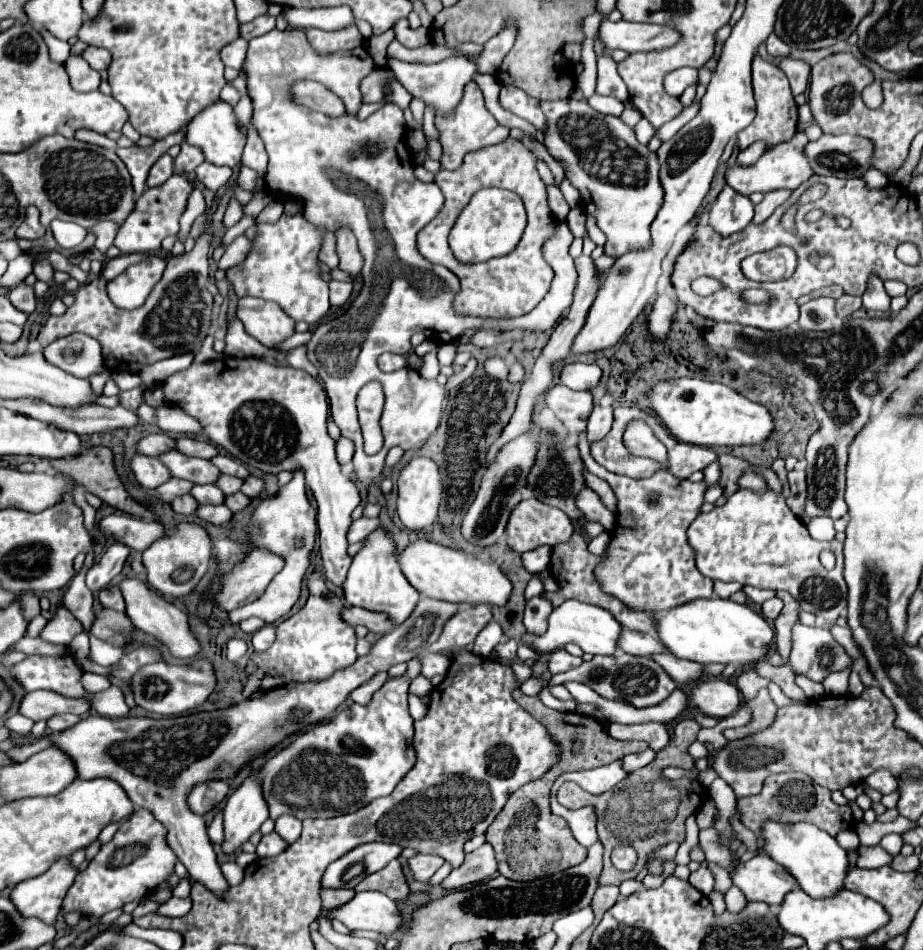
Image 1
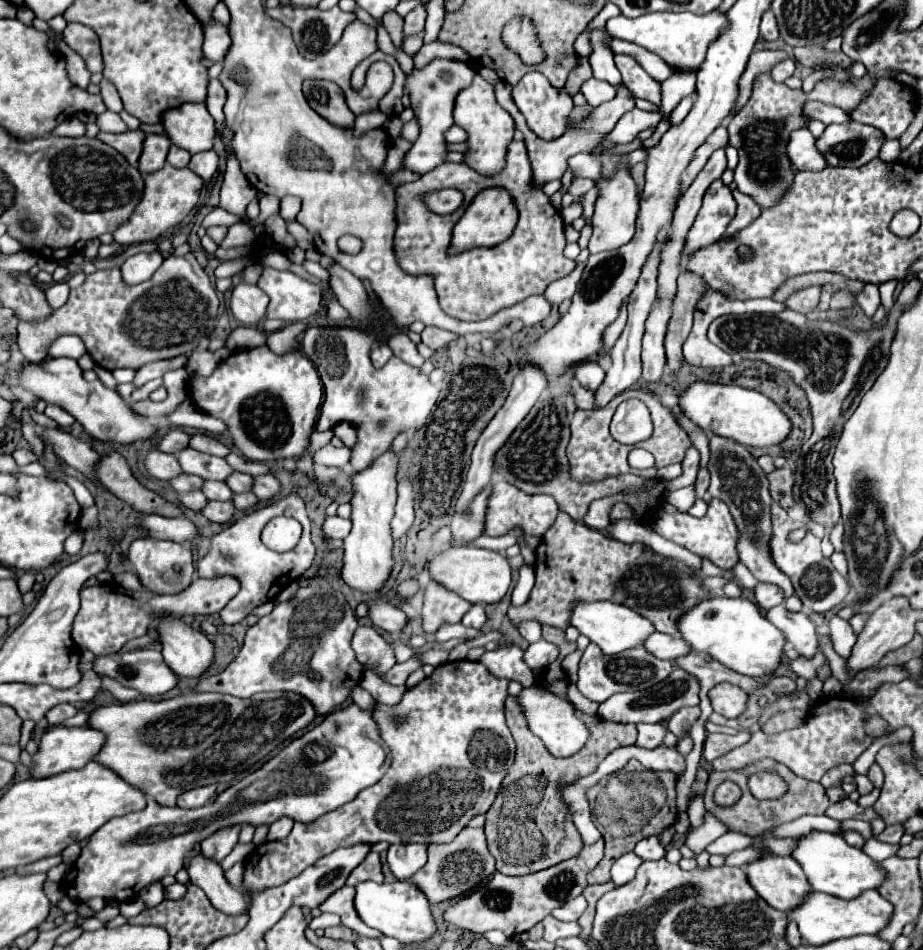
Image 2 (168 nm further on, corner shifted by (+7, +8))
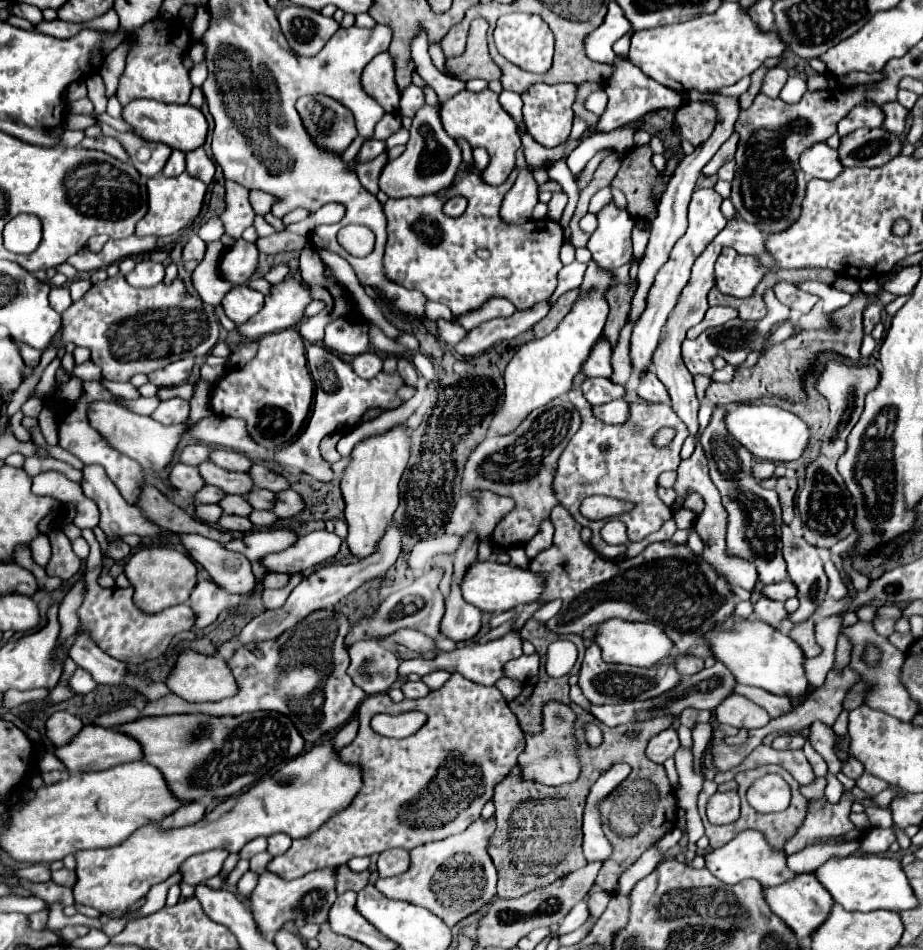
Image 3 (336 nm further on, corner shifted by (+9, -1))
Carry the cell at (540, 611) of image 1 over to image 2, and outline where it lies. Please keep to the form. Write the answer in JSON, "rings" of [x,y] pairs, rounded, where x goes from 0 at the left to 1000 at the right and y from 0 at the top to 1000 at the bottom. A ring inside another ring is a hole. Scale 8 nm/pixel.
{"rings":[[[569,654],[562,658],[562,666],[569,675],[573,677],[580,677],[586,673],[586,658],[582,654]]]}

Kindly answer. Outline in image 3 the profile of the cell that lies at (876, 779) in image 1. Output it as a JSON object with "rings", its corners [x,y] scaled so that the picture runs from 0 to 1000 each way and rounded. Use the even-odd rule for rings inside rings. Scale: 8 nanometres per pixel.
{"rings":[[[935,813],[931,819],[928,819],[928,827],[939,836],[939,838],[948,838],[952,836],[954,832],[961,829],[961,823],[957,823],[954,819],[941,815],[941,813]]]}

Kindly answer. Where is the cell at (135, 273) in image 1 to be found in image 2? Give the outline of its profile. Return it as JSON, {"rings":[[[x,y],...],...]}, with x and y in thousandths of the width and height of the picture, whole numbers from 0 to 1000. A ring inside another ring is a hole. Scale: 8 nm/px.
{"rings":[[[172,264],[166,266],[148,266],[144,271],[140,271],[133,279],[131,279],[131,287],[138,300],[146,300],[146,298],[155,298],[159,296],[172,281],[174,281],[177,268]]]}

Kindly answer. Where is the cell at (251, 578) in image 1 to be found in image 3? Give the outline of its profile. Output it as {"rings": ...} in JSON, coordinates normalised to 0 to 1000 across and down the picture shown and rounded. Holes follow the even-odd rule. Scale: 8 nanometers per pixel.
{"rings":[[[94,596],[92,600],[92,623],[90,623],[90,634],[83,642],[83,651],[86,651],[86,665],[94,665],[96,672],[112,684],[116,686],[118,691],[127,693],[127,695],[133,695],[135,699],[153,699],[161,693],[170,693],[174,691],[183,676],[187,674],[187,669],[192,665],[200,665],[200,663],[207,663],[211,659],[211,644],[207,642],[205,636],[194,636],[194,638],[185,638],[185,640],[179,640],[170,646],[157,646],[153,644],[146,634],[144,634],[144,619],[109,619],[105,615],[105,606],[107,602],[101,602],[101,596]]]}

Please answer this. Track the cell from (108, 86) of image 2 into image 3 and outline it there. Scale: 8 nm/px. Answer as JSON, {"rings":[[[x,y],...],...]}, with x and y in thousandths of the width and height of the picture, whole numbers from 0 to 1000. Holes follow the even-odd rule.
{"rings":[[[131,44],[116,61],[109,72],[109,82],[114,86],[114,103],[122,103],[127,97],[127,84],[135,72],[135,57],[138,57],[138,44]]]}

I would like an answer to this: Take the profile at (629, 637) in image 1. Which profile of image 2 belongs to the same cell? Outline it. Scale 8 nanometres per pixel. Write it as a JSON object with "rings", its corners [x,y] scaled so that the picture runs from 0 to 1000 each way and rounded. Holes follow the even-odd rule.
{"rings":[[[712,664],[699,675],[699,683],[703,687],[707,687],[712,694],[725,694],[725,696],[740,692],[742,687],[749,687],[746,679],[742,679],[742,675],[738,671],[716,668]]]}

